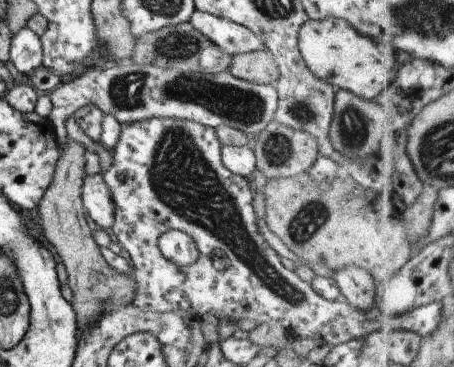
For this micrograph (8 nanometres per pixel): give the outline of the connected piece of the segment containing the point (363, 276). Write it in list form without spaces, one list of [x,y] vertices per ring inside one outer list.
[[[348,265],[334,270],[333,279],[352,306],[366,310],[377,303],[375,288],[378,280],[367,269]]]

